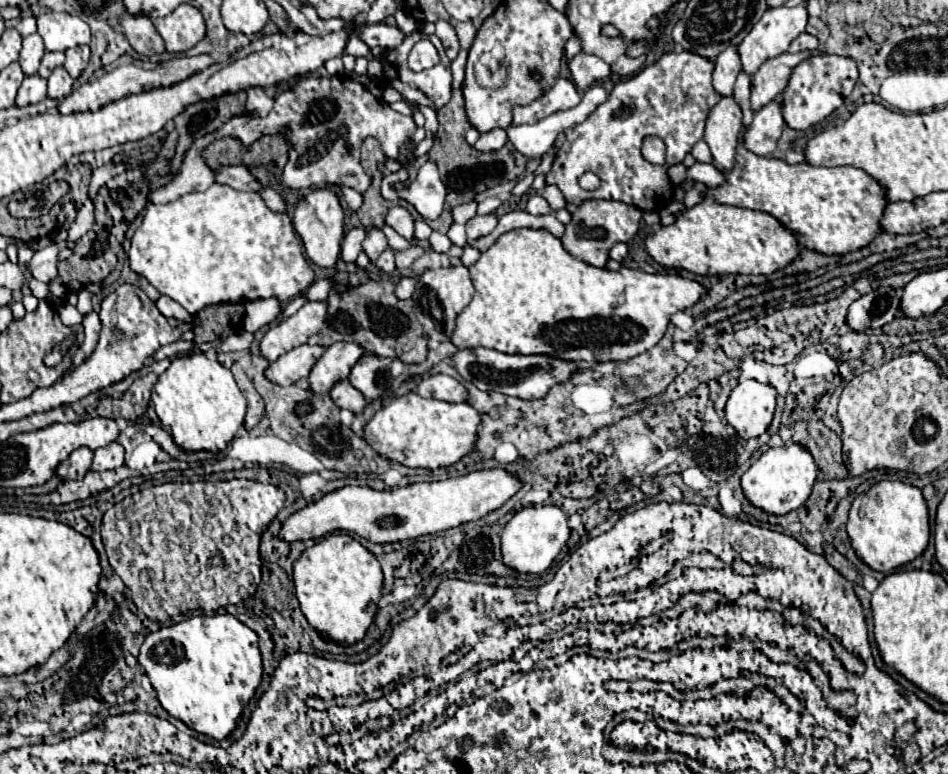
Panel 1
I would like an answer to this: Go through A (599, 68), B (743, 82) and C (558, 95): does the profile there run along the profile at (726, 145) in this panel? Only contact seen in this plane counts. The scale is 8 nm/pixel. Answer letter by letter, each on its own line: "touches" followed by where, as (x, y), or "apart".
A: apart
B: touches (740, 108)
C: apart

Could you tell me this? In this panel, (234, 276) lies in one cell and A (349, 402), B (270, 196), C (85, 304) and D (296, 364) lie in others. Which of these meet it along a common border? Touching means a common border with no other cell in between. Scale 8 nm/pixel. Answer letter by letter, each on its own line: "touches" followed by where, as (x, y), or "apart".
A: apart
B: touches (268, 205)
C: apart
D: apart

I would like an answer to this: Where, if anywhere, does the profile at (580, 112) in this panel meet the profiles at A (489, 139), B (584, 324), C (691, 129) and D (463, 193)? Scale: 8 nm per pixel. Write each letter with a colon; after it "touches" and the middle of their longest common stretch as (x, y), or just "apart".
A: touches (506, 135)
B: apart
C: touches (580, 121)
D: touches (516, 149)

